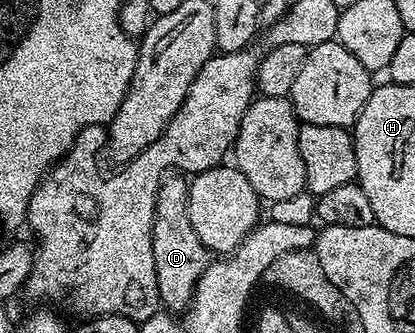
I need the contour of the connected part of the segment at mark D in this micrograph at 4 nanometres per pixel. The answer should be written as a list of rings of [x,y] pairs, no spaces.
[[[169,174],[160,181],[156,191],[154,206],[154,274],[158,274],[158,294],[160,303],[168,310],[183,310],[192,300],[198,278],[210,262],[210,253],[206,246],[194,234],[194,225],[190,223],[188,213],[189,181],[180,174]]]

